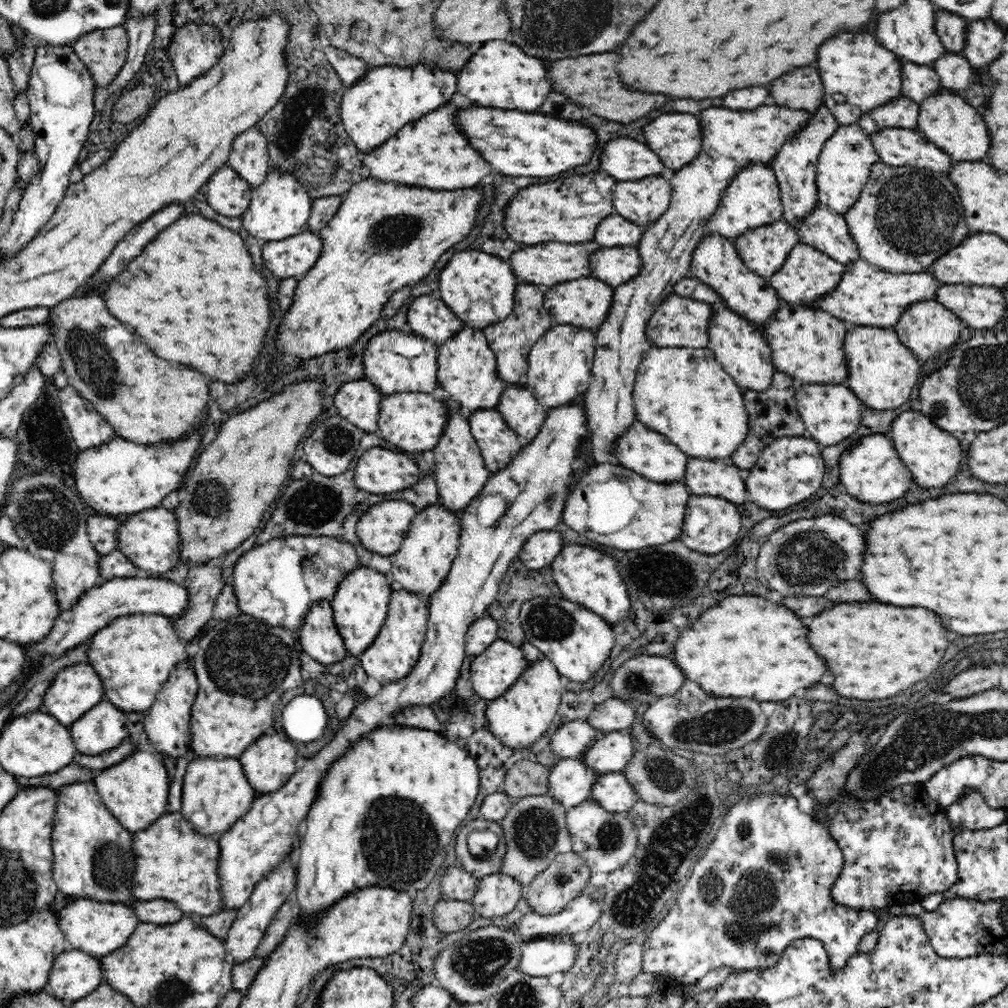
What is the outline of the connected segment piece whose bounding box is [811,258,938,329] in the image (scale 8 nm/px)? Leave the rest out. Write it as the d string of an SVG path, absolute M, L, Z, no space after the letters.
M859 258L844 265L842 278L835 288L812 301L811 306L858 326L888 329L898 322L902 308L908 308L918 300L934 300L936 290L938 280L934 280L930 274L890 274L878 267L872 268L870 263Z

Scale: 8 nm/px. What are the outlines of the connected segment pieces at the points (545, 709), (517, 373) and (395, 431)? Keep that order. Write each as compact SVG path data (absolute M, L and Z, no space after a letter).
M545 657L530 661L522 676L498 698L490 701L486 707L487 729L508 748L519 749L534 744L546 733L556 716L556 710L562 698L561 673Z
M520 284L516 288L516 306L512 314L502 320L500 324L492 324L484 328L484 336L487 338L489 347L495 352L496 368L499 378L509 386L524 387L526 372L528 368L527 356L535 342L538 342L542 335L550 329L554 322L552 315L544 308L544 292L534 284Z
M396 392L390 396L384 396L381 400L382 408L379 408L378 436L398 446L410 454L410 452L426 452L433 450L438 445L438 436L442 436L442 424L446 424L446 411L442 408L442 401L436 400L438 394L424 392Z

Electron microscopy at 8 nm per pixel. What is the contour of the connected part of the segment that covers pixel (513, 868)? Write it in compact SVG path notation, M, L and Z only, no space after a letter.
M550 794L513 798L510 810L499 822L504 832L502 840L506 843L499 872L512 876L526 888L537 874L552 864L556 856L572 851L570 831L566 826L567 809L555 802Z

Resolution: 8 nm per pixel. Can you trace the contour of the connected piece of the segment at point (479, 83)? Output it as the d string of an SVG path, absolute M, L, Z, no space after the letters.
M508 40L486 42L462 68L458 76L458 90L479 106L492 106L504 110L538 110L550 94L550 80L546 80L546 64L526 56L516 44Z

